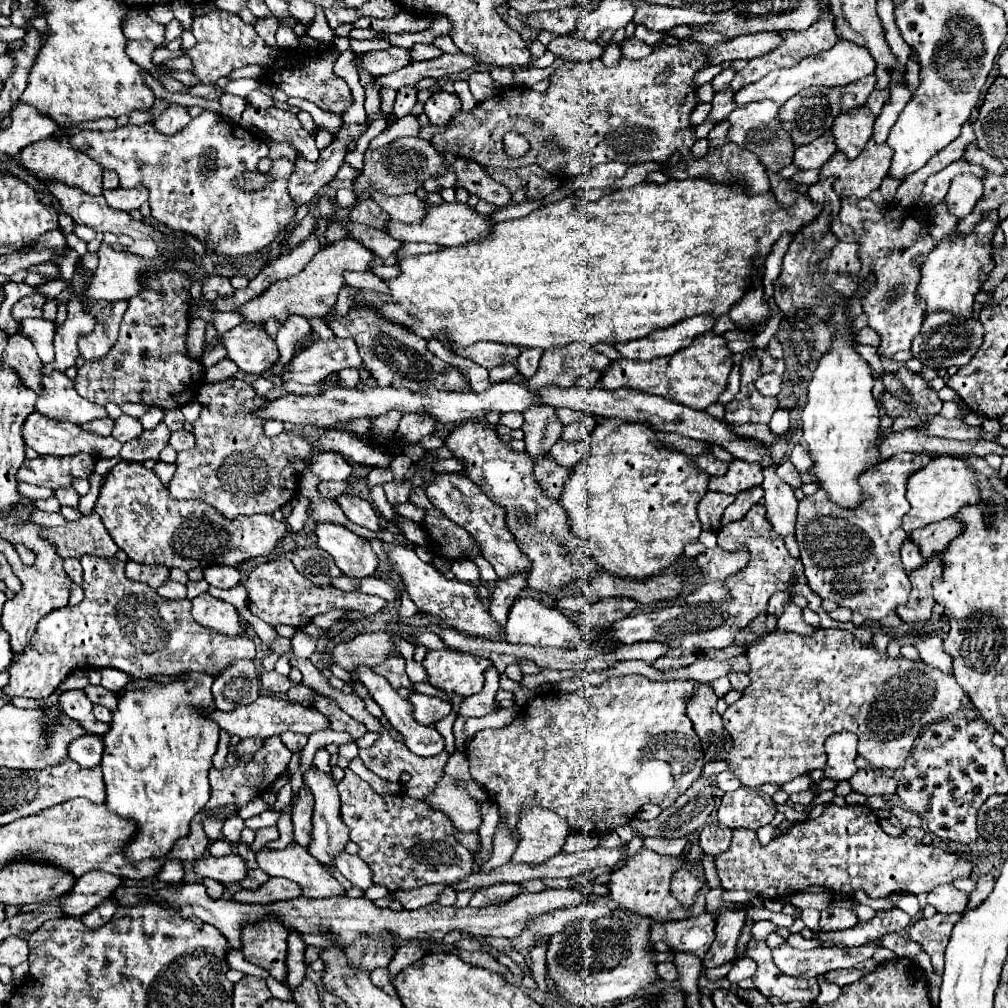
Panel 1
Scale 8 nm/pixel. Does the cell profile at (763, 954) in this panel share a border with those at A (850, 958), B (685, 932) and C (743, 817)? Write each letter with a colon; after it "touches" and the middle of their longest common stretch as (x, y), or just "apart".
A: touches (787, 974)
B: apart
C: apart

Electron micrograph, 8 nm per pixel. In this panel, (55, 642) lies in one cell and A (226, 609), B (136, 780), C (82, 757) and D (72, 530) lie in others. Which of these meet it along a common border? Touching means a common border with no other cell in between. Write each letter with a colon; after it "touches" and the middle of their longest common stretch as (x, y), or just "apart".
A: touches (211, 628)
B: touches (195, 671)
C: apart
D: touches (96, 556)

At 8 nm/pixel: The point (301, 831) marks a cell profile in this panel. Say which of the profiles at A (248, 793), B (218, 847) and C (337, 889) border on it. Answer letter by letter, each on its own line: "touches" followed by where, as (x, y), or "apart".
A: apart
B: apart
C: touches (299, 844)

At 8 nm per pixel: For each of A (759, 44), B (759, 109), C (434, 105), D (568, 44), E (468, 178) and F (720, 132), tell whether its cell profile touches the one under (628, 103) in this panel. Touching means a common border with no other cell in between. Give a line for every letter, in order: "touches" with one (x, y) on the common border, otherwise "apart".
A: touches (707, 55)
B: touches (750, 152)
C: touches (453, 116)
D: touches (583, 61)
E: touches (471, 159)
F: touches (719, 147)

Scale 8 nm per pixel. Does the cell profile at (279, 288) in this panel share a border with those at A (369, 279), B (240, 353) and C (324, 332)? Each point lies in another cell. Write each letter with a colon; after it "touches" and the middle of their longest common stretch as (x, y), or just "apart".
A: touches (352, 270)
B: touches (255, 322)
C: touches (315, 316)

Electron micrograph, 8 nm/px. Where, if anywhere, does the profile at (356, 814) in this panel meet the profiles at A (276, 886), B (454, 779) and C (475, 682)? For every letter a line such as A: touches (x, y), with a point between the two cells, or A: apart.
A: apart
B: touches (440, 812)
C: apart

